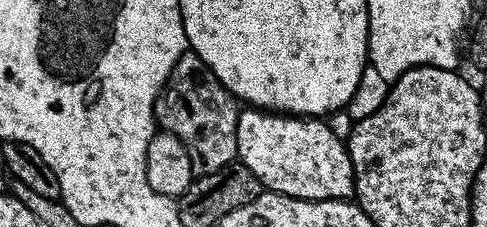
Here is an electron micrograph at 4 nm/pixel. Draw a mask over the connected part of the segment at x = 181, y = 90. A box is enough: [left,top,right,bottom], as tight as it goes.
[155,49,240,176]

